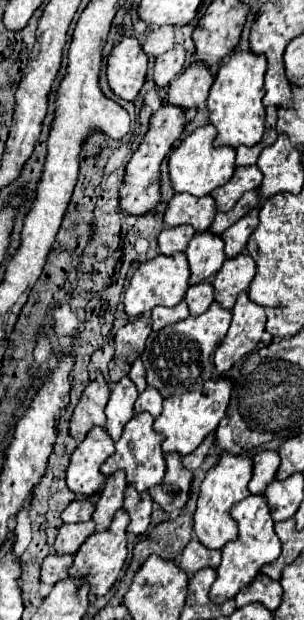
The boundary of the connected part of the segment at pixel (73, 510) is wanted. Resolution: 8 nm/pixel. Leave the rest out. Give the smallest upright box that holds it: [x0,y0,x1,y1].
[62,496,94,524]

